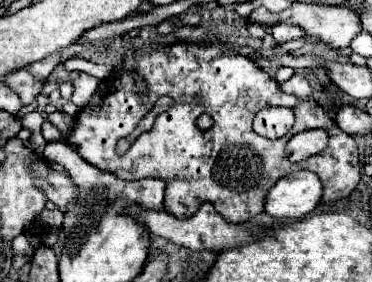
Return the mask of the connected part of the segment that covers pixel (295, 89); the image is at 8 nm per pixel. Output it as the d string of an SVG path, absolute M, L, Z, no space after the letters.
M295 73L287 83L283 83L281 89L283 89L285 93L291 93L291 95L299 97L299 99L311 99L311 97L313 97L313 87L311 87L309 81L307 81L303 75L299 75L299 73Z

